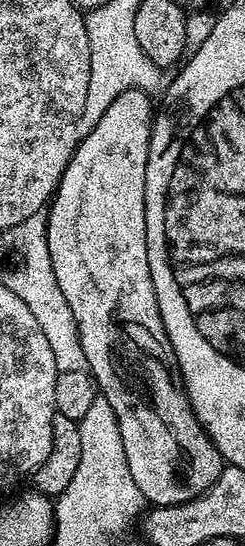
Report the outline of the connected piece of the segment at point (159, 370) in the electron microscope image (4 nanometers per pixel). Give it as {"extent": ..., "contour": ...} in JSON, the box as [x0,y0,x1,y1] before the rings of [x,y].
{"extent":[47,90,225,506],"contour":[[[141,90],[122,91],[105,110],[105,115],[97,122],[97,127],[89,132],[85,138],[79,139],[73,155],[61,175],[55,195],[49,202],[47,214],[47,239],[49,241],[49,259],[53,261],[53,275],[57,275],[57,284],[60,285],[69,307],[73,311],[73,319],[77,319],[77,331],[81,335],[81,348],[85,350],[87,369],[95,380],[98,392],[113,407],[117,415],[117,427],[121,427],[121,444],[125,446],[125,463],[129,463],[129,471],[133,475],[133,483],[141,487],[144,502],[152,506],[180,505],[200,497],[221,475],[225,462],[219,453],[219,448],[209,439],[203,425],[197,419],[193,407],[187,398],[187,390],[177,376],[175,354],[171,352],[171,344],[161,319],[161,311],[157,303],[157,295],[153,291],[153,279],[149,271],[149,251],[147,250],[147,224],[145,223],[145,171],[147,170],[147,152],[151,146],[151,126],[153,124],[152,98]]]}

